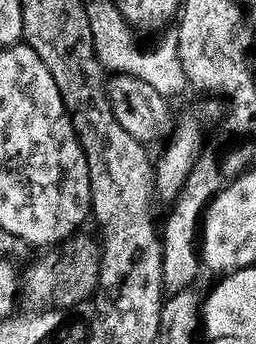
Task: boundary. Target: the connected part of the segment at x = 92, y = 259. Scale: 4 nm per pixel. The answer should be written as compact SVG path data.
M77 232L63 242L45 249L44 254L28 271L23 271L18 286L18 298L29 311L59 310L67 312L71 306L80 306L96 292L100 275L101 243L85 232Z

